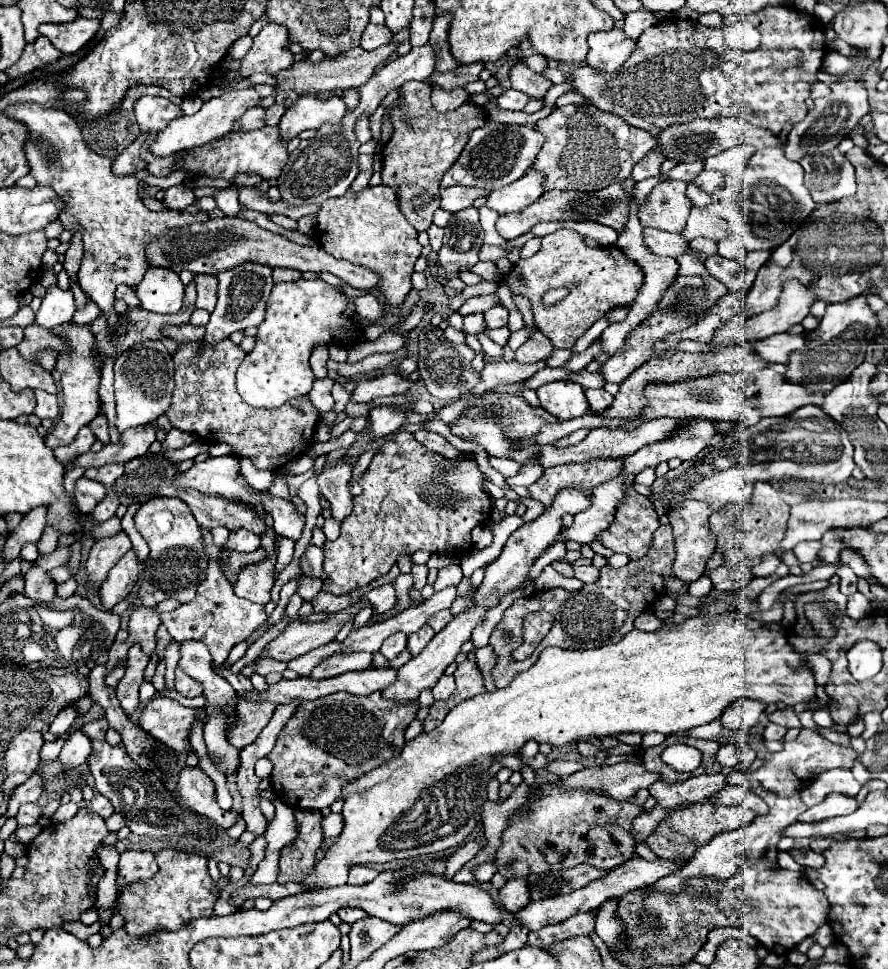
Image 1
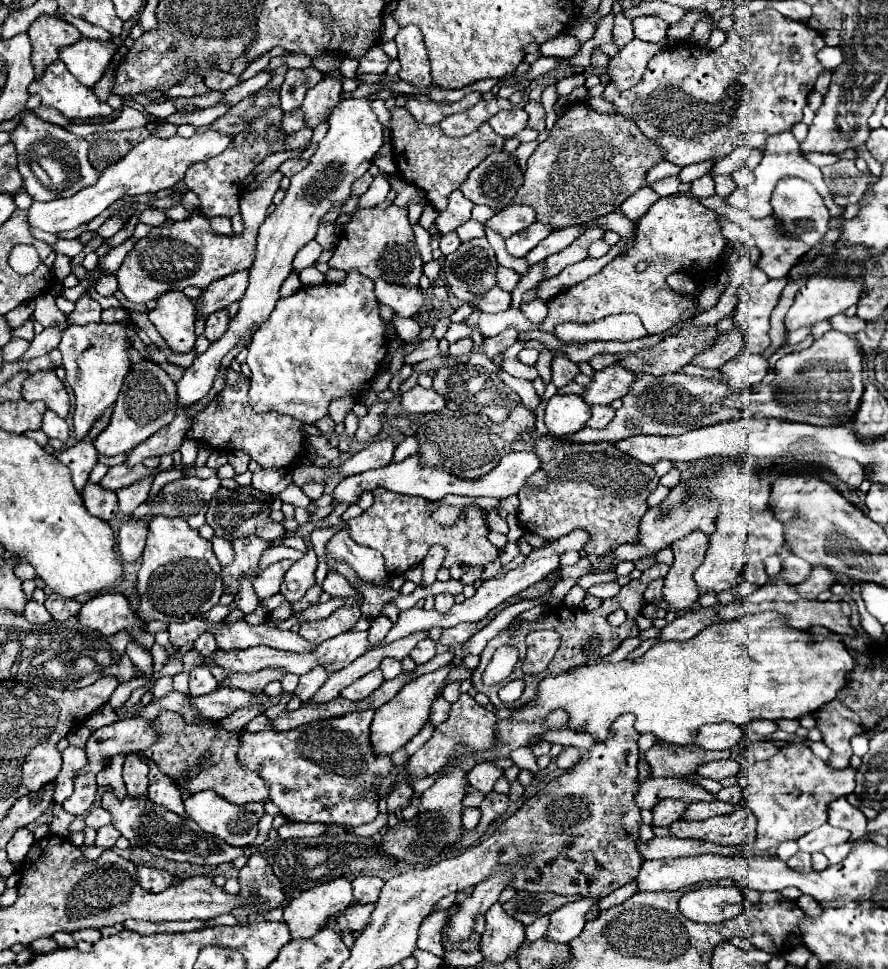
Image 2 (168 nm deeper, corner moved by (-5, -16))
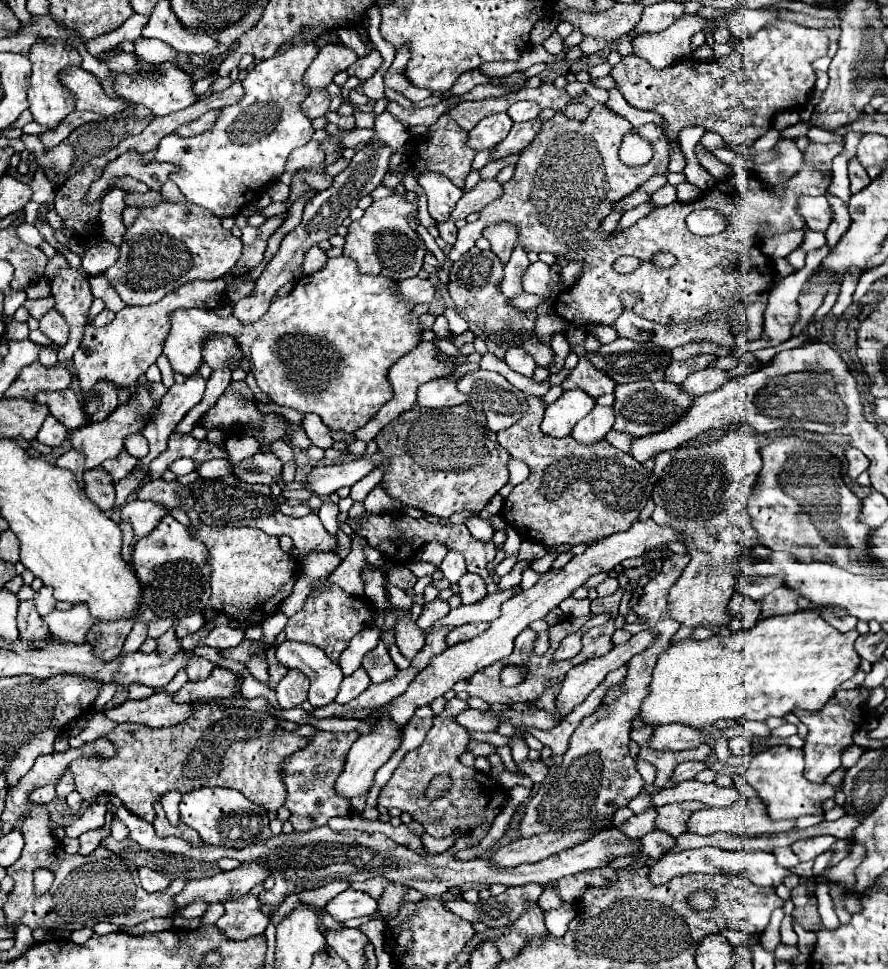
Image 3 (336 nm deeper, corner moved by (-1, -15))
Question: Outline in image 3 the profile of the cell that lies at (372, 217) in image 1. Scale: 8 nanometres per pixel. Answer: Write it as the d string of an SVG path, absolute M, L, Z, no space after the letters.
M391 193L385 199L373 201L371 207L359 221L349 225L349 233L345 237L343 255L351 257L361 273L367 275L383 275L393 281L403 281L415 277L425 259L425 245L419 233L415 231L413 215L417 211L417 201L405 201L405 195Z

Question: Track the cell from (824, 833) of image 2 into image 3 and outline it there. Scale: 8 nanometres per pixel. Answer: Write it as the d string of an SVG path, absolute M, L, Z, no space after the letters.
M819 835L819 837L811 837L811 839L803 839L791 845L793 853L801 859L801 861L811 861L817 855L825 853L837 839L833 835Z

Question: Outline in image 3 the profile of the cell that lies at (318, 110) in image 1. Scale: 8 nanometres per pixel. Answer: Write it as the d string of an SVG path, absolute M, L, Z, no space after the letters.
M325 45L317 57L313 59L313 63L309 65L309 69L303 75L303 85L307 89L325 89L333 77L339 71L347 71L347 67L357 61L355 51L343 47L343 45Z

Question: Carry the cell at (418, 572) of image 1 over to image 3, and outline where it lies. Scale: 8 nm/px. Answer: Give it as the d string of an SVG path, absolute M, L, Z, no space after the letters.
M431 541L431 543L425 543L425 547L421 547L419 551L419 559L421 561L427 561L427 563L433 563L433 565L441 565L441 561L445 559L447 555L447 547L437 543L437 541Z

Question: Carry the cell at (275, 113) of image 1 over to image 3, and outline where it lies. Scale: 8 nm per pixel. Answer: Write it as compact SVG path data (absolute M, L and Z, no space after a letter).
M311 91L309 93L309 99L305 99L301 103L301 111L309 119L323 117L329 111L329 95L327 95L327 91Z

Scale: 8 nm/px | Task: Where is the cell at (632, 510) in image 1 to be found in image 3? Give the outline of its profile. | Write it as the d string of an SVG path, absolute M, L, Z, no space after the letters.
M525 395L529 409L527 413L509 429L503 429L497 433L497 439L503 449L509 451L511 457L521 459L523 463L529 465L529 477L513 487L511 495L505 499L505 521L521 533L521 539L531 539L537 543L543 543L547 547L553 545L579 545L579 543L597 543L613 533L629 529L637 519L641 509L645 507L647 499L651 497L651 489L657 481L651 469L635 461L629 453L619 451L605 439L599 439L595 443L579 443L573 437L549 437L541 431L541 419L545 411L545 401L543 397L533 397Z

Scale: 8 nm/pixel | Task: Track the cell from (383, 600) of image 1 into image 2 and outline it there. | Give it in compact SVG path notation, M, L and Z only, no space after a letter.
M377 616L373 620L373 624L371 624L371 628L367 630L369 632L369 640L373 640L375 644L381 642L387 636L389 628L393 628L393 622L389 618L385 618L385 616Z

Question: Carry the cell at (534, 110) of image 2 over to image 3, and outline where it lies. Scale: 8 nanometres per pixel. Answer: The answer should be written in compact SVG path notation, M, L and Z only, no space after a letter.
M531 119L531 121L523 121L523 123L513 123L509 135L497 145L497 149L493 151L491 159L501 159L505 155L523 151L523 147L527 147L537 137L539 131L541 131L539 119Z

